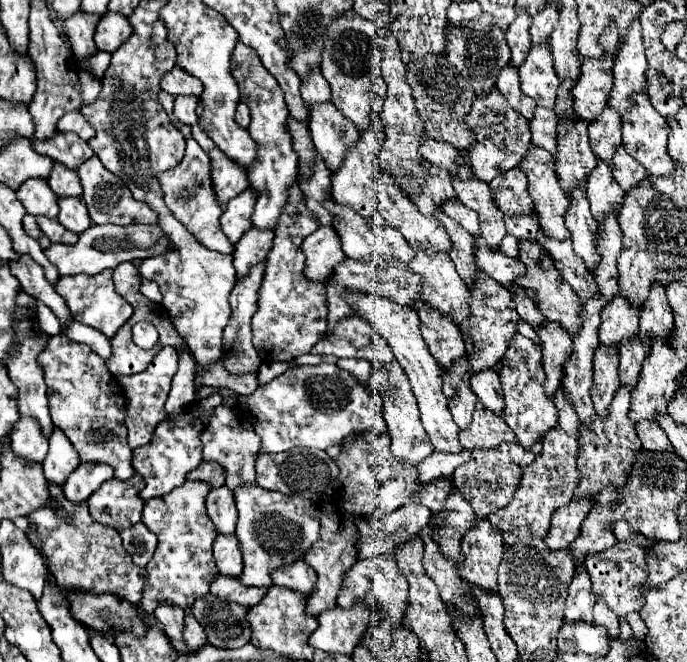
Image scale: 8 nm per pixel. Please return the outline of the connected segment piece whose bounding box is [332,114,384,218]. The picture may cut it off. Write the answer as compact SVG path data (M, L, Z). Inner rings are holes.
M372 114L372 122L368 128L368 134L360 136L360 142L356 144L356 150L348 152L348 158L344 160L344 166L334 172L336 178L332 178L332 196L338 204L352 208L364 218L372 218L376 214L376 176L378 176L378 150L384 144L384 128L380 126L380 116Z

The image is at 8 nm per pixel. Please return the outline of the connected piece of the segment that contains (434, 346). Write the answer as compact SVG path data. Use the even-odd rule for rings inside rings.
M418 306L418 316L420 316L420 330L422 338L438 362L442 370L450 370L456 360L460 360L464 352L464 340L462 334L448 318L440 318L436 310L428 310L426 306Z

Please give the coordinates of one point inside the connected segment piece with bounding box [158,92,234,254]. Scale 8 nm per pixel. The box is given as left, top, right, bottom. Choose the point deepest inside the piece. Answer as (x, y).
(188, 193)

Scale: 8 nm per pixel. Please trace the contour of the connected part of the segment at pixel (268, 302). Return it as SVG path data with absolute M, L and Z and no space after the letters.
M300 188L292 190L292 198L288 198L288 206L300 206L300 222L288 222L288 208L284 208L280 226L276 226L274 230L276 234L274 246L266 258L266 274L258 290L258 310L252 316L254 346L262 362L266 364L288 362L300 354L308 354L326 326L324 284L308 282L302 276L304 254L300 250L300 244L318 226L316 222L312 222L312 214L304 210L304 198L300 198Z

